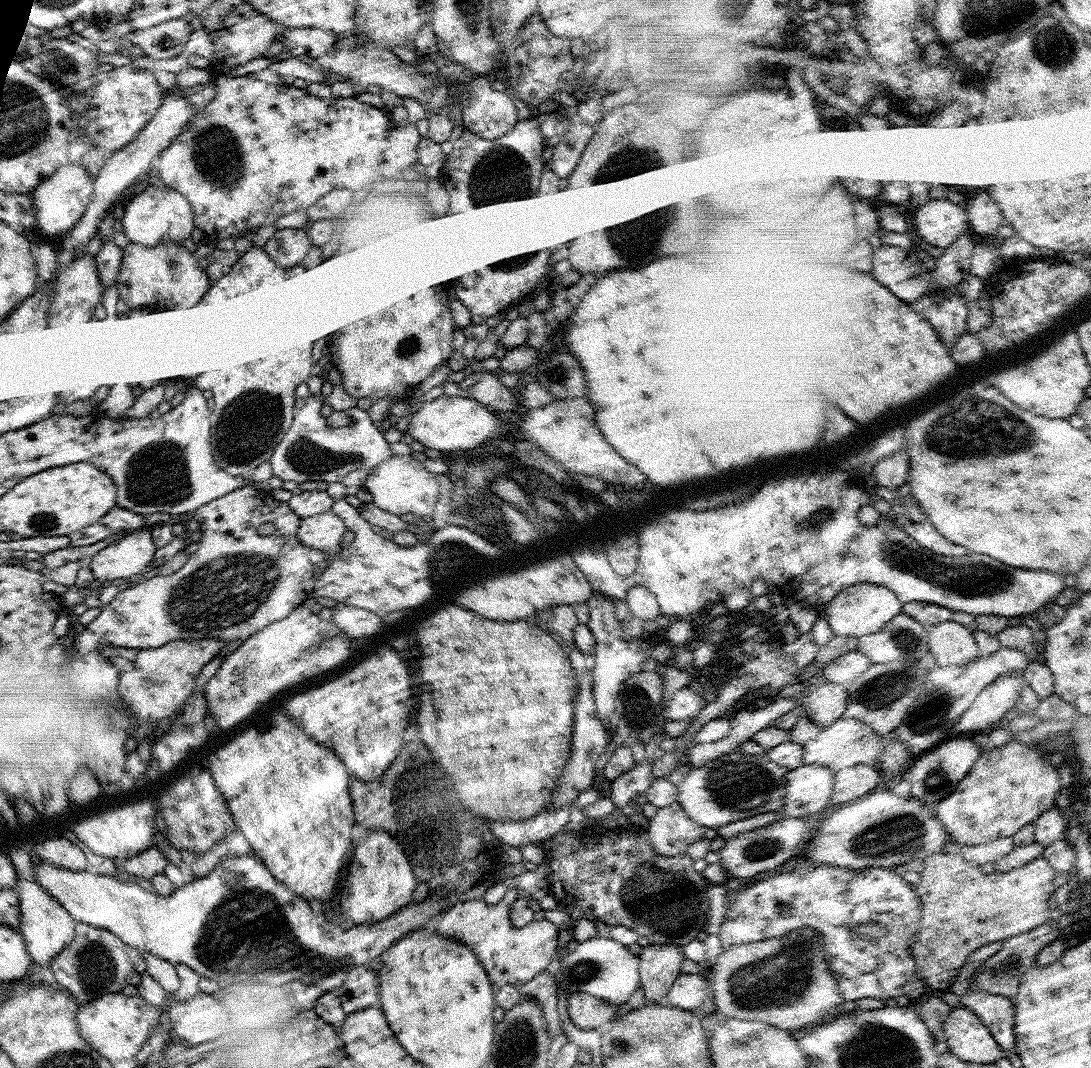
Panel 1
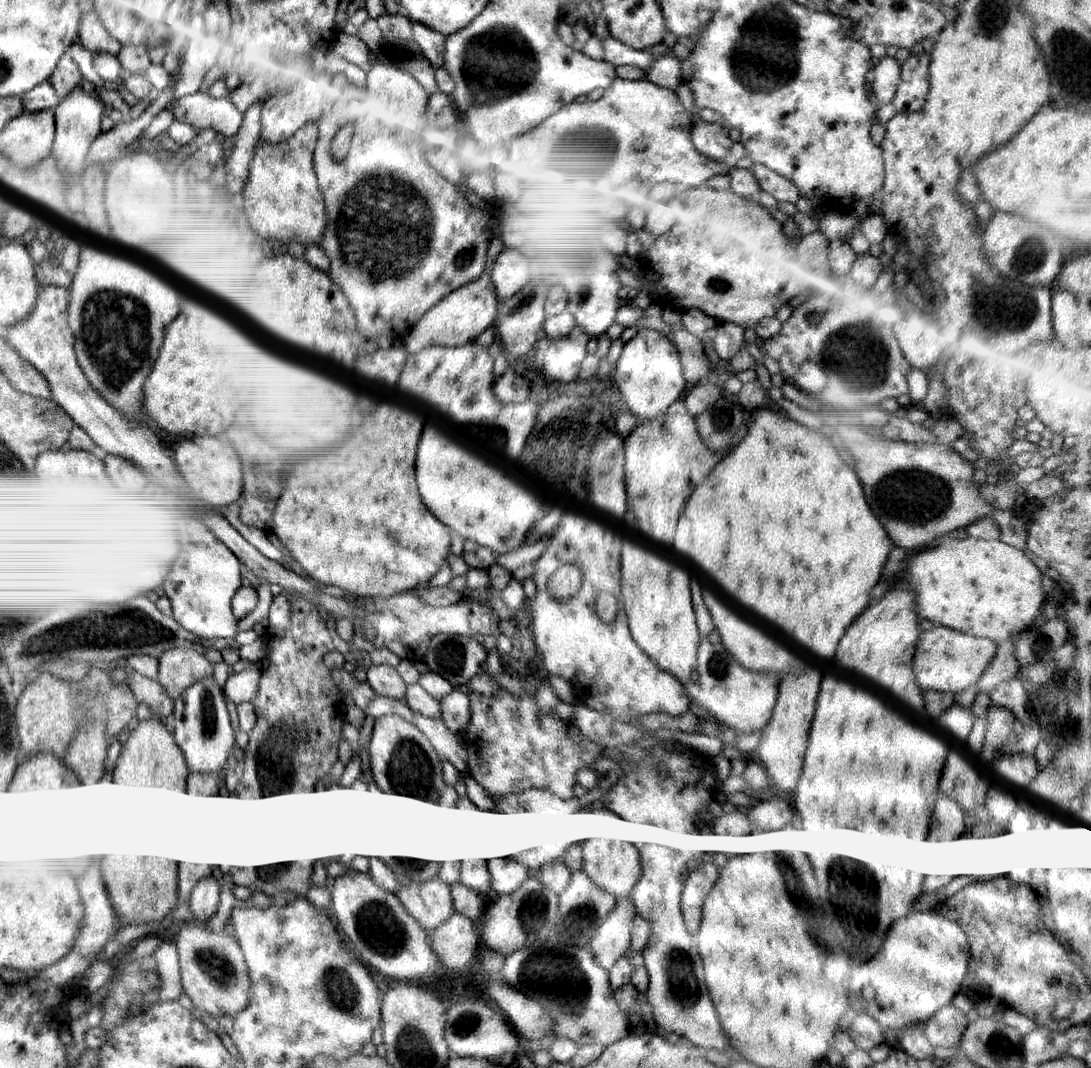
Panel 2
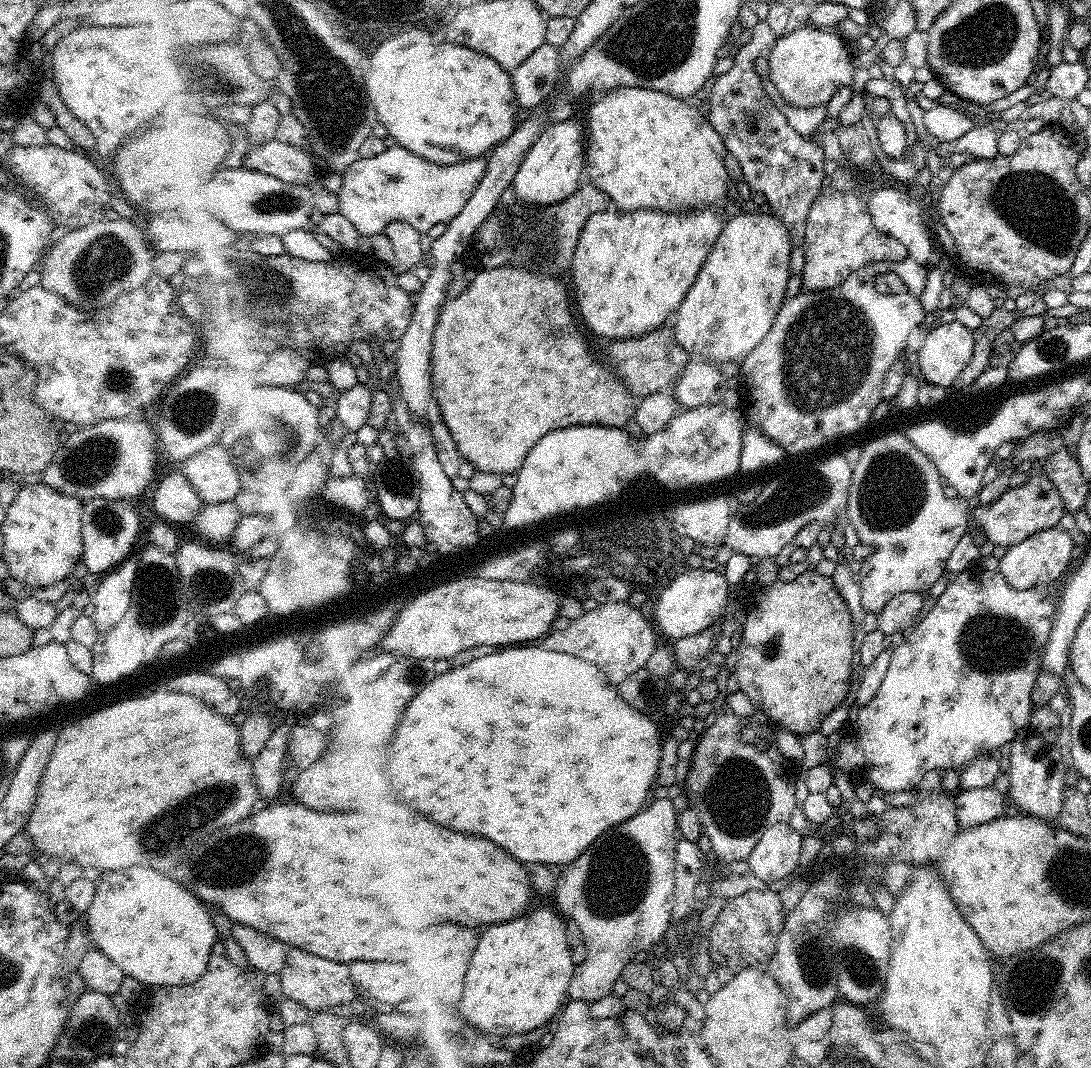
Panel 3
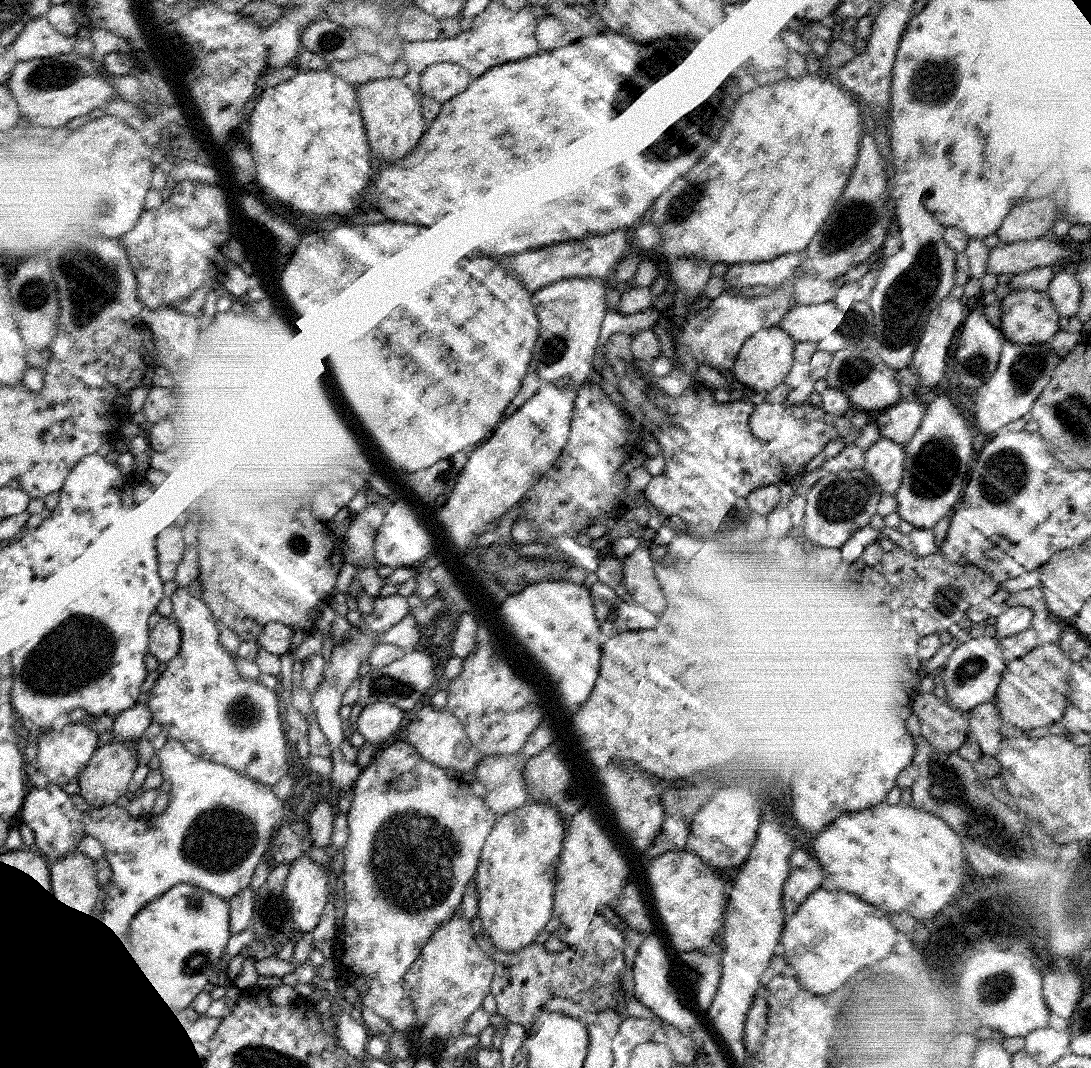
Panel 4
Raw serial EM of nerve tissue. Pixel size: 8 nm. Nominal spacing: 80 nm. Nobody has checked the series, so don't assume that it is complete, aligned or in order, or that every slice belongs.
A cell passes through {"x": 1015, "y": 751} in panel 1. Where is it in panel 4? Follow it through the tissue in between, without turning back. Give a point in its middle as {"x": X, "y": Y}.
{"x": 1028, "y": 316}

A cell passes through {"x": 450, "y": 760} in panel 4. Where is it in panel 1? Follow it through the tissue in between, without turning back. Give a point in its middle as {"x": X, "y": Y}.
{"x": 323, "y": 530}

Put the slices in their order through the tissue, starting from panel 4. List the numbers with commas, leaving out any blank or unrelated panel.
4, 2, 3, 1

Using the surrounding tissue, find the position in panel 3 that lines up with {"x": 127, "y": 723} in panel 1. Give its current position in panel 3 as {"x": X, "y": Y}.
{"x": 845, "y": 190}

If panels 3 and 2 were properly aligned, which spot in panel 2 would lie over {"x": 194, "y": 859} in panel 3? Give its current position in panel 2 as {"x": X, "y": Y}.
{"x": 849, "y": 923}

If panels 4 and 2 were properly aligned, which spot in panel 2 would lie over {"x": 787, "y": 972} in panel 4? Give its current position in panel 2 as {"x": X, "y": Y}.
{"x": 67, "y": 437}

